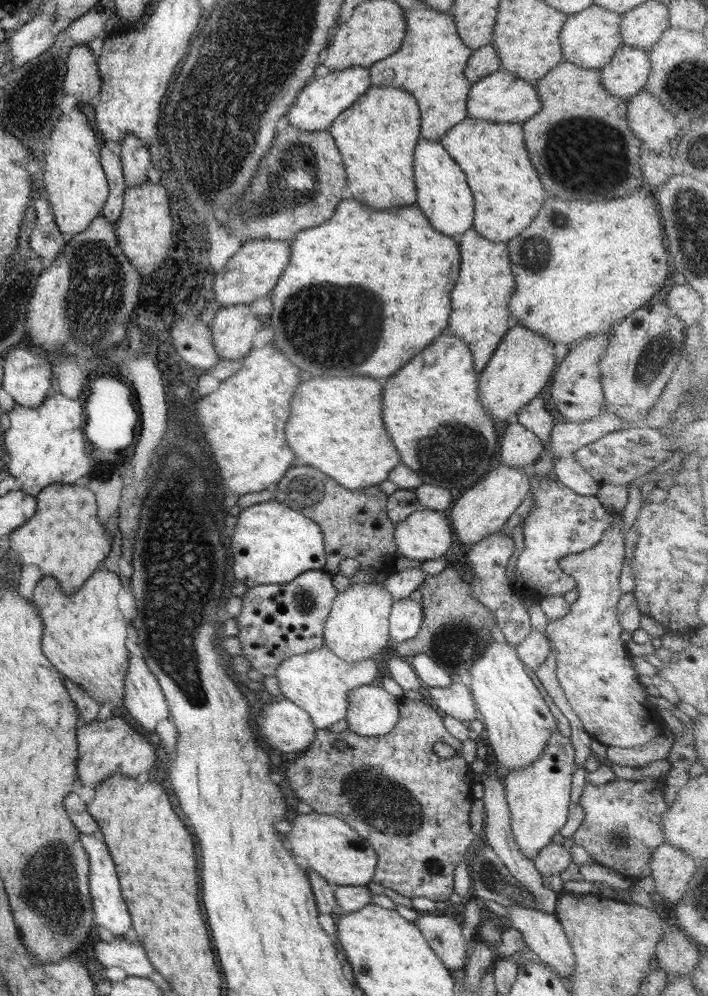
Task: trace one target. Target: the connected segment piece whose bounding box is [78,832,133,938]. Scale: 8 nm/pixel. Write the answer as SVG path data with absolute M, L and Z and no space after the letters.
M80 832L80 841L82 846L88 853L89 860L89 893L91 896L91 906L94 914L94 925L104 926L112 932L115 937L118 938L131 938L130 932L130 912L126 908L126 902L120 894L120 880L118 880L118 874L116 874L116 864L112 862L112 856L108 854L108 848L102 836L94 836L94 834L84 834Z

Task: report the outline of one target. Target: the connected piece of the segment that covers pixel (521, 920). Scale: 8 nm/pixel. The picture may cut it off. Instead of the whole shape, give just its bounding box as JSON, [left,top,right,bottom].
[504,905,576,978]

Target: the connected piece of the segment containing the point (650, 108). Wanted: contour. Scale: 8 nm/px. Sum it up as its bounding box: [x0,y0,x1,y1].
[627,90,680,154]

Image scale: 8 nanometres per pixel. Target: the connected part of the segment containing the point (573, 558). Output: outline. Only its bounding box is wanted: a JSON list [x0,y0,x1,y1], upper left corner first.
[545,512,666,748]

